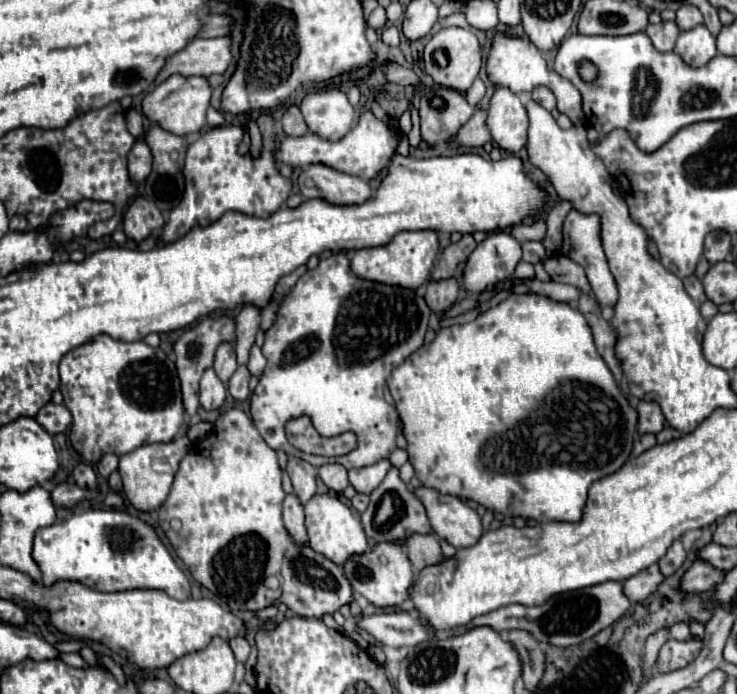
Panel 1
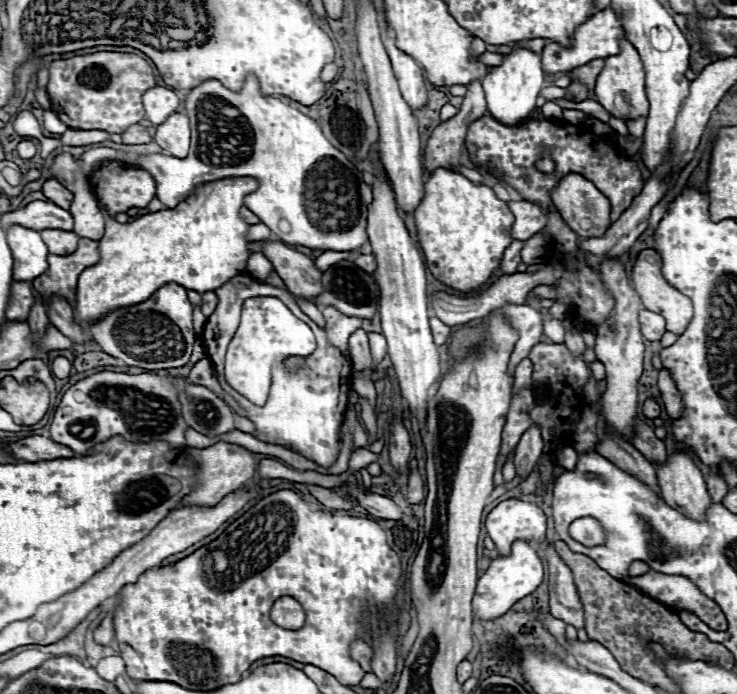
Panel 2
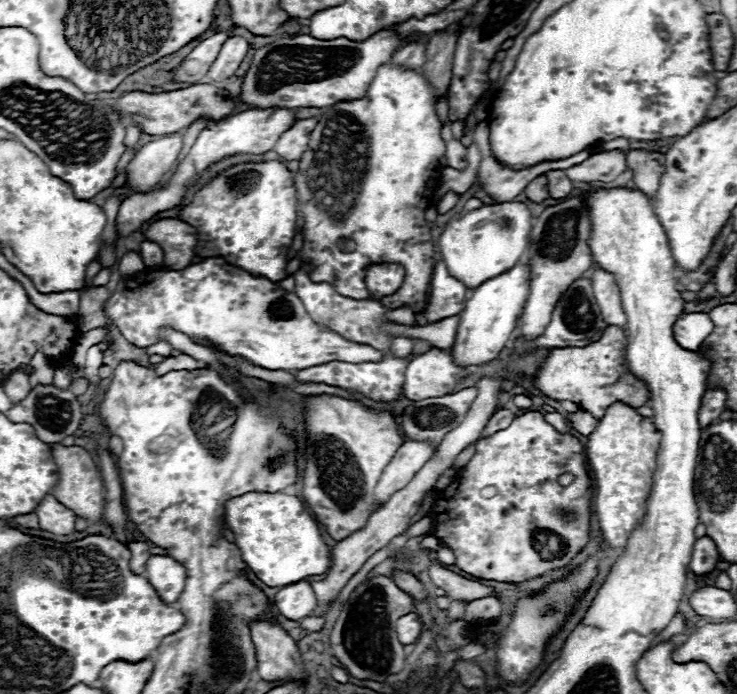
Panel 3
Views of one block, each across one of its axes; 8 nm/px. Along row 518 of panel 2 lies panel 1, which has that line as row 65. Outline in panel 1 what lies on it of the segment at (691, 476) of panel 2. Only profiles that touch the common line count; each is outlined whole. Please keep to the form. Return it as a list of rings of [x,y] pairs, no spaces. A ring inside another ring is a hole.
[[[698,24],[692,30],[680,32],[674,52],[680,54],[688,64],[702,66],[718,54],[716,38],[708,32],[708,28],[704,24]]]

